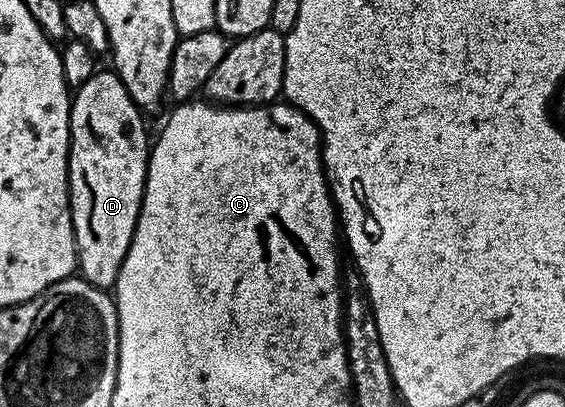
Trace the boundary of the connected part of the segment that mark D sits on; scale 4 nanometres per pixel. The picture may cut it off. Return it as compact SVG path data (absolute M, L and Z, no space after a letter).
M97 70L95 75L75 88L71 96L72 115L68 119L68 127L72 131L72 141L68 148L68 198L72 201L76 262L83 279L101 289L115 288L122 261L130 249L144 200L144 182L150 154L150 135L148 139L144 119L140 116L143 115L141 108L130 97L115 70L107 70Z

